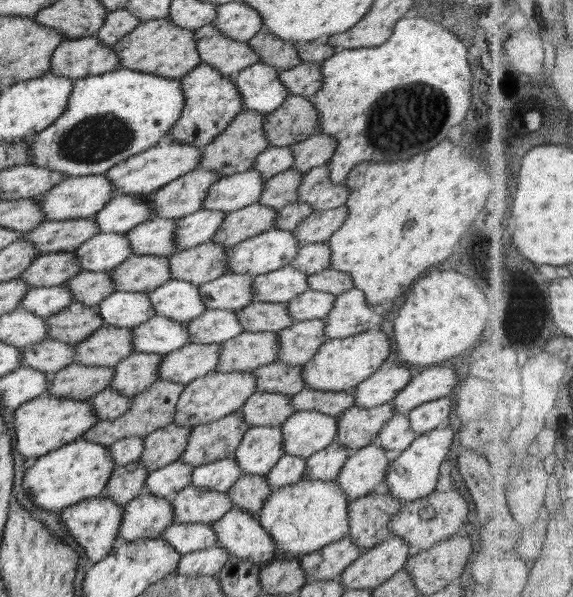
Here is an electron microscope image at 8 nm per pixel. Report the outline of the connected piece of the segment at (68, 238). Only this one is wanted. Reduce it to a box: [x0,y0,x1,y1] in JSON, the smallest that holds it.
[20,217,99,253]

